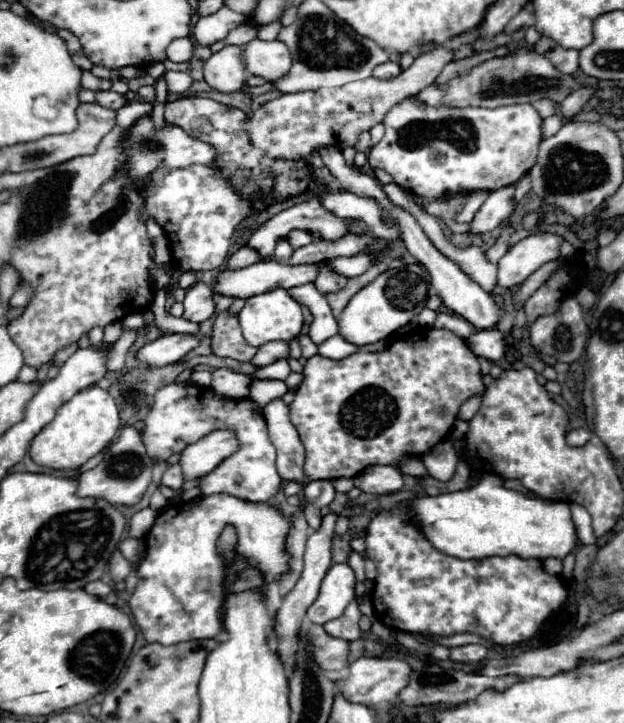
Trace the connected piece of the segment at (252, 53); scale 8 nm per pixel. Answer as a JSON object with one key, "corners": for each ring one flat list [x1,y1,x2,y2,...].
{"corners":[[256,38,246,44,244,56,246,56,246,70,254,76,262,76,268,82,278,80,292,66,292,56,286,44,278,40,262,42]]}

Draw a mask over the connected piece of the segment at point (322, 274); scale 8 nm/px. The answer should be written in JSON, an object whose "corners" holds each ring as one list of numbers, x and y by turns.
{"corners":[[320,264,320,268,318,268,318,278,314,280,314,286,322,292,322,294,328,294,328,292,338,292,338,290,342,290,344,286,346,286,346,282,348,282,348,278,344,278,344,276,340,276,338,272,334,272,328,264]]}

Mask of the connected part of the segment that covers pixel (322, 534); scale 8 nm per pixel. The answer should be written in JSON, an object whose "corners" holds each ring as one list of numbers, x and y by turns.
{"corners":[[328,514,322,520,322,526,312,532,312,536,306,540,306,552,304,552,304,572,298,580,298,584,292,588,292,592,286,596,286,600,282,602,278,614,276,614,276,636,278,636,278,654,284,660,284,664,288,668,294,668,296,664,296,654,298,654,298,636,306,624,306,610,310,608,310,604,316,600,318,590,320,590,320,582,324,578,324,574,328,572,328,568,332,566,330,562,330,544,332,544,332,536,334,536,334,524,336,524,336,514]]}

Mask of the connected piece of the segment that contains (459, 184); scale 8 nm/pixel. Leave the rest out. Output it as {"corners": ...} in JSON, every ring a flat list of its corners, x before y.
{"corners":[[416,96,396,104,382,120,386,132,368,152,372,168,386,170,404,190,424,198,456,192,494,192,516,184,536,162,542,118,532,104,500,108,428,108]]}

